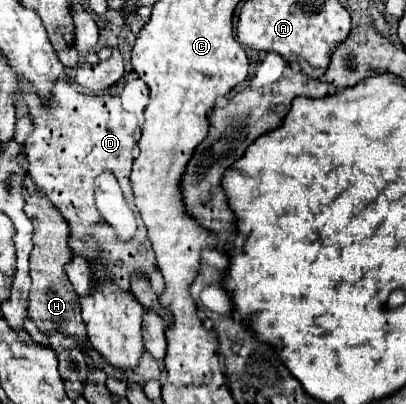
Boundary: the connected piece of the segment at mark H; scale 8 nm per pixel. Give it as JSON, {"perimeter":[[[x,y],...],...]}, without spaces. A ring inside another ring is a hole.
{"perimeter":[[[24,184],[24,212],[28,214],[30,222],[34,224],[34,248],[30,252],[30,296],[28,296],[28,316],[36,322],[38,330],[62,330],[64,334],[72,334],[74,338],[84,338],[82,318],[80,318],[80,302],[78,294],[74,292],[68,276],[66,276],[66,262],[72,256],[68,246],[68,224],[60,210],[40,192],[34,184]]]}

